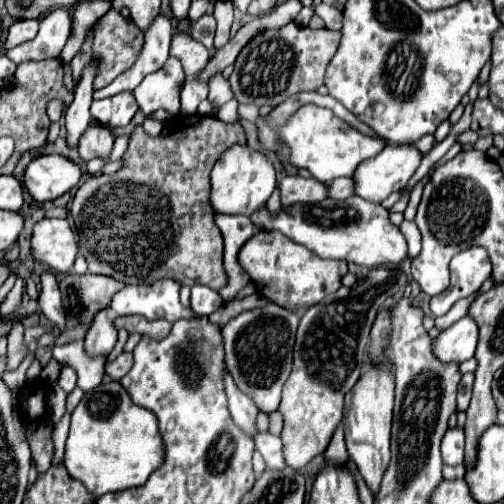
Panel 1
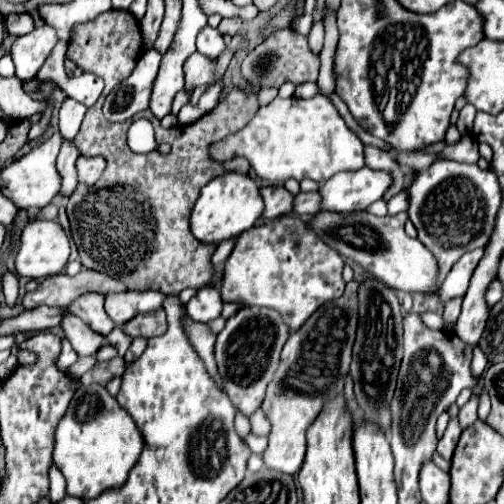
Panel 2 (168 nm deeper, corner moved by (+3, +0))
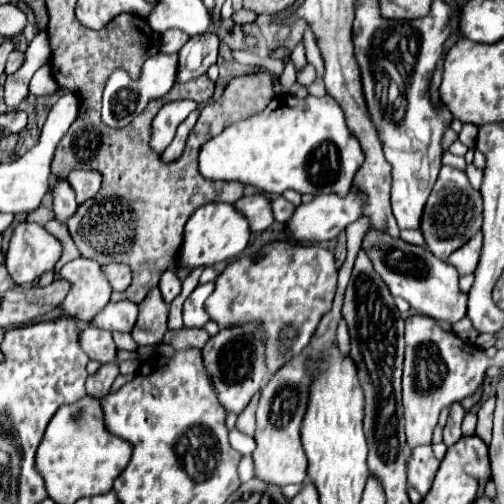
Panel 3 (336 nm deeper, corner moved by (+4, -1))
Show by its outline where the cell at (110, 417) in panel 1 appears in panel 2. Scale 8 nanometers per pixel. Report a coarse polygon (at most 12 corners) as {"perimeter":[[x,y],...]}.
{"perimeter":[[100,384],[74,392],[56,428],[68,496],[126,484],[144,448]]}

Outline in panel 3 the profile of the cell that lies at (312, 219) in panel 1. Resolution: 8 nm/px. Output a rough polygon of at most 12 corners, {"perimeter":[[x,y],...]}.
{"perimeter":[[369,231],[363,249],[391,295],[449,325],[467,315],[457,269]]}

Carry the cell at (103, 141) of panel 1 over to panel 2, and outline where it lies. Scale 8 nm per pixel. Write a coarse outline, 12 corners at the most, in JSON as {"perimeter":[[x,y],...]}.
{"perimeter":[[102,156],[76,162],[82,184],[96,184],[106,168]]}

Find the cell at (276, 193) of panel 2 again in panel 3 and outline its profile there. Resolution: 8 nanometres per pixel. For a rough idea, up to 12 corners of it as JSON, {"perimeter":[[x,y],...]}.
{"perimeter":[[263,193],[241,197],[233,207],[253,233],[275,221]]}

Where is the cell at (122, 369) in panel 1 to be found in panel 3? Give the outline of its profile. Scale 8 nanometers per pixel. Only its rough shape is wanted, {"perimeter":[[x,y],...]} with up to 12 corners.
{"perimeter":[[117,363],[87,379],[87,395],[105,397],[119,375]]}

